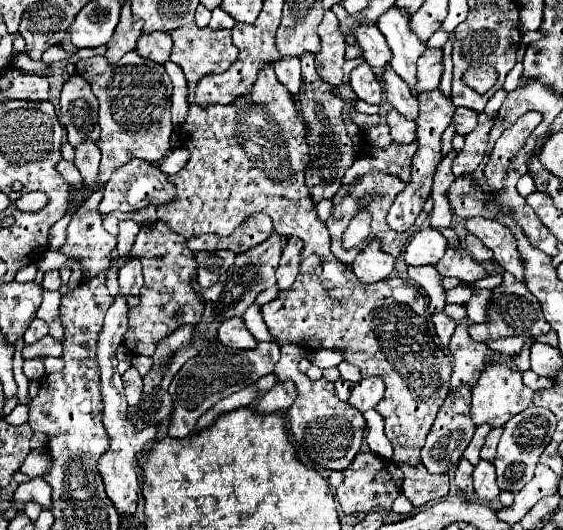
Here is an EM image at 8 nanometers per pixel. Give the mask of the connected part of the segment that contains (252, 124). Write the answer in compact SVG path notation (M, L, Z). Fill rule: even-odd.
M196 23L178 27L170 31L170 35L174 41L170 61L182 67L188 81L190 111L180 129L180 137L182 145L190 153L190 161L184 169L170 177L170 183L174 183L178 191L170 205L158 207L158 219L162 219L170 227L170 231L188 239L192 235L204 233L230 235L244 221L244 217L264 211L272 217L274 229L278 233L298 235L304 241L304 247L300 273L292 289L280 293L274 301L262 305L262 315L272 339L280 345L294 343L306 347L308 351L338 349L342 351L346 363L362 369L363 377L382 377L386 383L386 397L382 397L382 401L376 405L376 411L384 417L386 437L394 447L392 461L418 465L420 449L432 429L432 421L440 405L448 395L448 381L452 375L450 359L444 355L444 351L436 347L428 331L426 303L420 289L410 283L404 283L404 279L400 277L388 277L378 283L364 285L342 261L332 255L328 229L318 219L308 187L304 185L304 171L310 159L306 145L306 129L296 109L294 97L276 79L274 69L266 65L266 69L258 73L258 81L254 83L254 93L250 93L250 97L242 97L242 101L234 101L234 105L214 105L208 109L200 109L194 103L196 81L202 75L221 74L230 69L230 65L238 59L238 47L232 43L231 31L212 31L210 27L198 27Z

